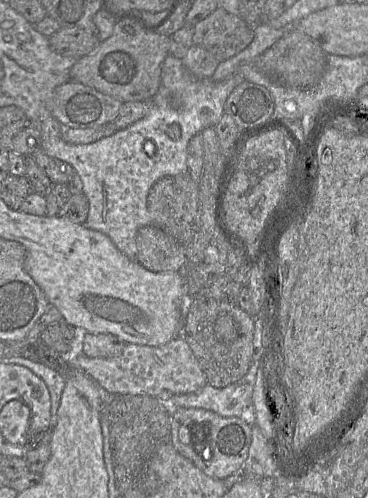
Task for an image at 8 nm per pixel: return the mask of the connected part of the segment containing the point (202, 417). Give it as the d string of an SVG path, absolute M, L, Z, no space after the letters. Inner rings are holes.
M172 408L170 442L174 448L185 458L189 459L197 468L207 476L218 480L224 480L230 475L240 474L244 462L247 459L251 445L252 427L240 417L222 417L211 410L203 408ZM181 426L191 429L192 443L185 444L179 439ZM193 433L209 434L209 446L203 447L200 439L195 436L195 442L203 452L203 457L196 456L193 450Z

